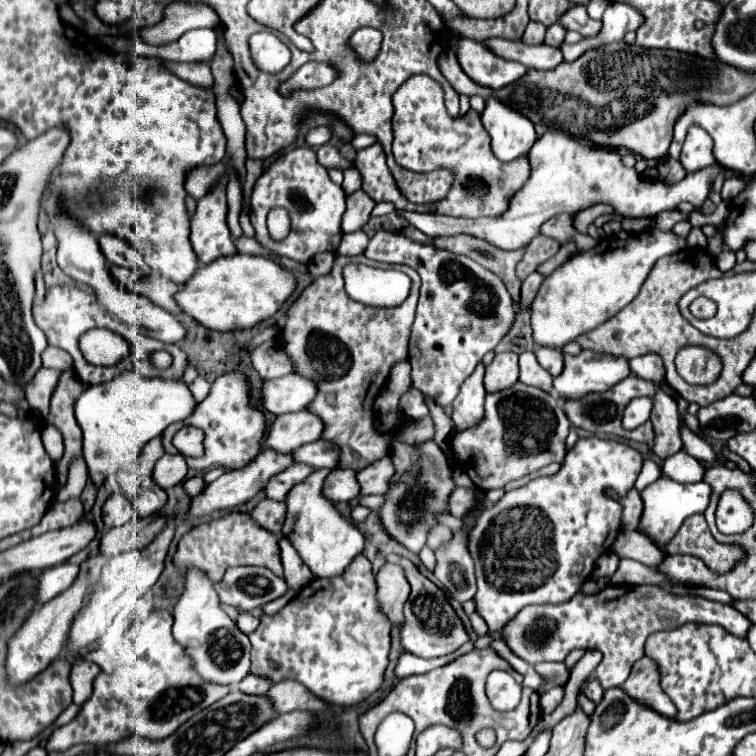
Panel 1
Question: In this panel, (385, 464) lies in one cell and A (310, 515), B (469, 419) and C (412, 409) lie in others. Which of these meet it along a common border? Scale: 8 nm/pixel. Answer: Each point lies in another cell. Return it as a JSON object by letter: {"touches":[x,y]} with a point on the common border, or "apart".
{"A":"apart","B":"apart","C":"apart"}

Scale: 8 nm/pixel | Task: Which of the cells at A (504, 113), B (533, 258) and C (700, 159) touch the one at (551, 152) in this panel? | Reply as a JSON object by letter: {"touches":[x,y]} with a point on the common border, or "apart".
{"A":{"touches":[531,145]},"B":{"touches":[533,238]},"C":{"touches":[702,168]}}

